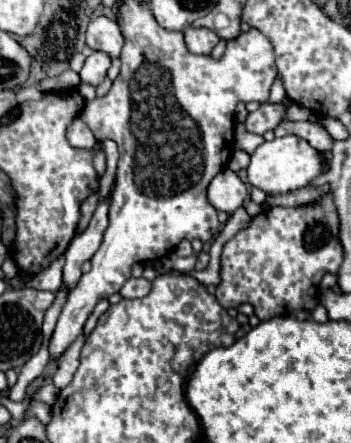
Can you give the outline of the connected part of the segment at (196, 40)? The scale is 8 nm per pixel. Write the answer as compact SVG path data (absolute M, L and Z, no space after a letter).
M186 27L184 29L184 41L190 53L194 55L210 55L210 51L216 47L218 37L210 29L196 29L196 27Z

